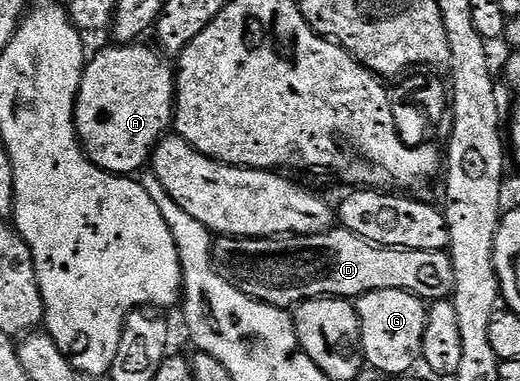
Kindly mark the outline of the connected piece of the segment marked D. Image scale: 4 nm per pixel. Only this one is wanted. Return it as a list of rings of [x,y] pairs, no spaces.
[[[341,226],[311,236],[219,236],[210,257],[220,278],[232,282],[236,290],[287,310],[304,300],[357,298],[376,290],[404,290],[427,302],[449,300],[454,294],[449,251],[381,248]]]

